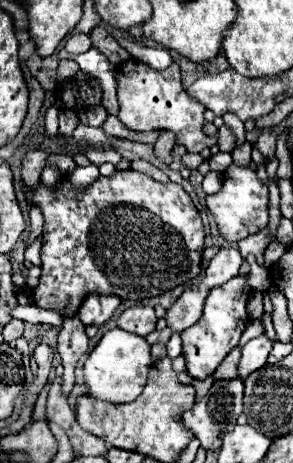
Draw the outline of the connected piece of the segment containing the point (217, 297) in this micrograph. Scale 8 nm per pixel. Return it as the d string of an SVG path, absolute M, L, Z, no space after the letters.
M238 274L226 284L216 286L208 292L202 318L192 328L182 332L182 352L186 356L186 370L192 378L202 380L210 376L222 364L228 352L234 346L238 346L240 336L250 322L246 311L246 302L250 294L252 294L252 288L248 286L248 274Z

